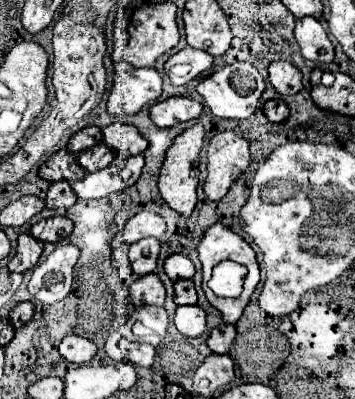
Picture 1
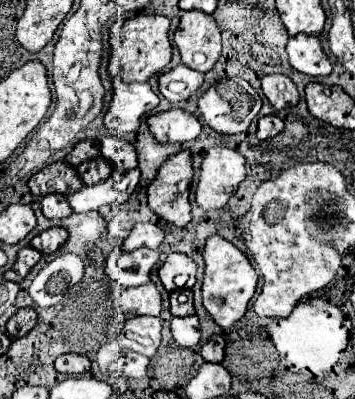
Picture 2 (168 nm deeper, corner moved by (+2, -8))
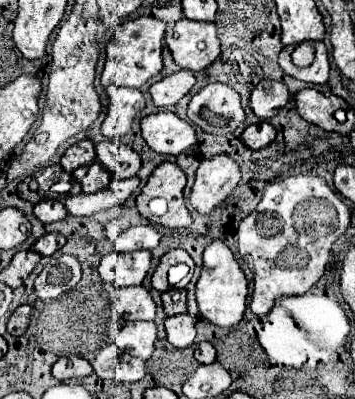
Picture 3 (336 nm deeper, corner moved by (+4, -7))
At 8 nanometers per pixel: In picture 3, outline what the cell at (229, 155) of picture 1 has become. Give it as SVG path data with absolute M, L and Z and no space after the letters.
M215 155L199 165L189 201L201 215L211 213L221 205L241 179L239 165L229 155Z

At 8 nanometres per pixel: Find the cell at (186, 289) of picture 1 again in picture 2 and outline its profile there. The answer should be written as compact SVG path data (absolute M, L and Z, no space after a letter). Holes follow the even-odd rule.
M177 290L171 294L171 314L173 316L189 316L189 314L195 314L195 308L193 308L193 296L189 290ZM181 294L187 294L187 300L185 302L179 302L179 296Z

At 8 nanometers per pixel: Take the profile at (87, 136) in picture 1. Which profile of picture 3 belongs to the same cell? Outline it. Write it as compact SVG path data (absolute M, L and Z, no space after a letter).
M79 141L65 151L65 155L61 157L61 167L67 173L71 173L77 167L91 165L93 161L95 161L95 145L91 141Z

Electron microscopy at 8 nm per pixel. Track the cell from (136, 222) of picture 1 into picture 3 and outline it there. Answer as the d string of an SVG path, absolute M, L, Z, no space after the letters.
M135 225L125 229L115 241L115 251L137 251L137 249L155 249L161 235L153 225Z

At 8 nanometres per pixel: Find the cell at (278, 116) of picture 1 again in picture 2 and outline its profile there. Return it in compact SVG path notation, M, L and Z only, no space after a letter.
M275 114L263 116L259 120L259 126L257 126L257 138L267 140L267 138L277 136L281 130L283 130L283 120L279 116L275 116Z

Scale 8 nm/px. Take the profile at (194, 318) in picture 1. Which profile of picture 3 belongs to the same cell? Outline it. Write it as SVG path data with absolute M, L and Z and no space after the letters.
M173 315L165 319L165 331L167 331L167 341L173 347L185 349L195 341L195 321L191 315Z

